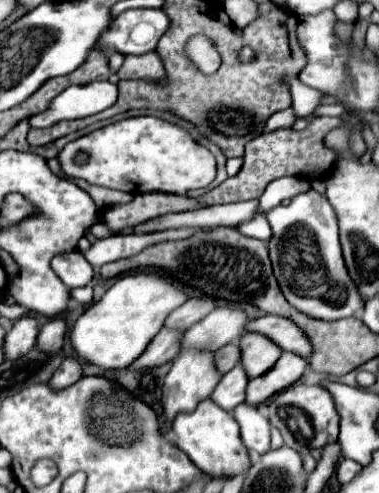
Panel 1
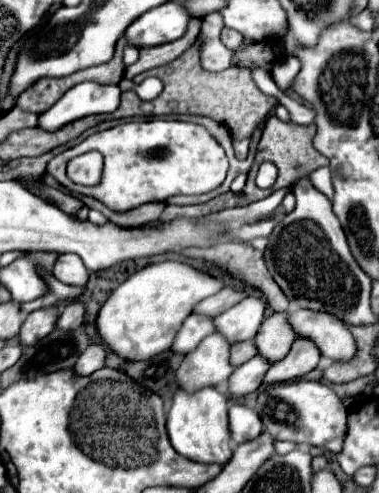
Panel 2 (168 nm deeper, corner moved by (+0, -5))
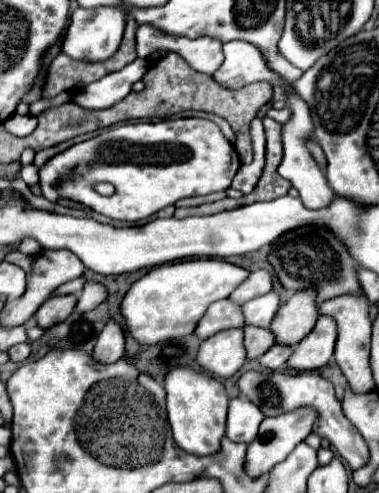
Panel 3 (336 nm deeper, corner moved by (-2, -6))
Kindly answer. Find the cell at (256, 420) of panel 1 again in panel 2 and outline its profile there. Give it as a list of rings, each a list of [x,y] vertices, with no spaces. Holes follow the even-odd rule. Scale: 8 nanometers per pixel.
[[[241,403],[229,407],[229,429],[231,429],[231,439],[237,445],[245,441],[253,441],[263,433],[259,415]]]

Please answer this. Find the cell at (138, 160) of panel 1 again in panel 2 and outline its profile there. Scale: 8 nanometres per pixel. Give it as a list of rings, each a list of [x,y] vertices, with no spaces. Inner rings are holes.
[[[165,119],[145,123],[131,121],[107,131],[97,131],[79,145],[59,153],[49,161],[47,173],[51,173],[69,191],[91,195],[109,209],[121,213],[143,203],[165,201],[171,195],[201,195],[217,189],[227,173],[227,157],[223,147],[201,125]],[[87,151],[99,151],[105,157],[103,177],[93,187],[77,185],[65,175],[67,161]]]

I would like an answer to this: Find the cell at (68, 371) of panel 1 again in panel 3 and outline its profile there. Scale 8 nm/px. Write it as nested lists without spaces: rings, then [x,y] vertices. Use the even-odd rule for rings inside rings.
[[[109,320],[97,338],[93,356],[97,356],[99,362],[109,364],[109,362],[119,360],[123,354],[125,354],[125,332],[119,322]]]

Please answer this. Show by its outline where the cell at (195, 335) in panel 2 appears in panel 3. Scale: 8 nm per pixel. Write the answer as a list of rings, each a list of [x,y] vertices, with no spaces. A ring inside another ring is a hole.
[[[225,298],[225,300],[217,300],[209,306],[205,318],[201,318],[195,334],[205,340],[211,334],[217,334],[221,330],[227,328],[243,328],[245,326],[245,318],[241,312],[241,304],[235,304],[233,300]]]

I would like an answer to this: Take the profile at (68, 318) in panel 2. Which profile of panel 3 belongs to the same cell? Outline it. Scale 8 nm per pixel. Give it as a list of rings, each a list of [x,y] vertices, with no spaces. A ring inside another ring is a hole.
[[[87,282],[81,296],[79,296],[79,302],[75,306],[77,312],[89,312],[93,310],[95,306],[99,306],[103,300],[107,298],[107,288],[99,282]]]

